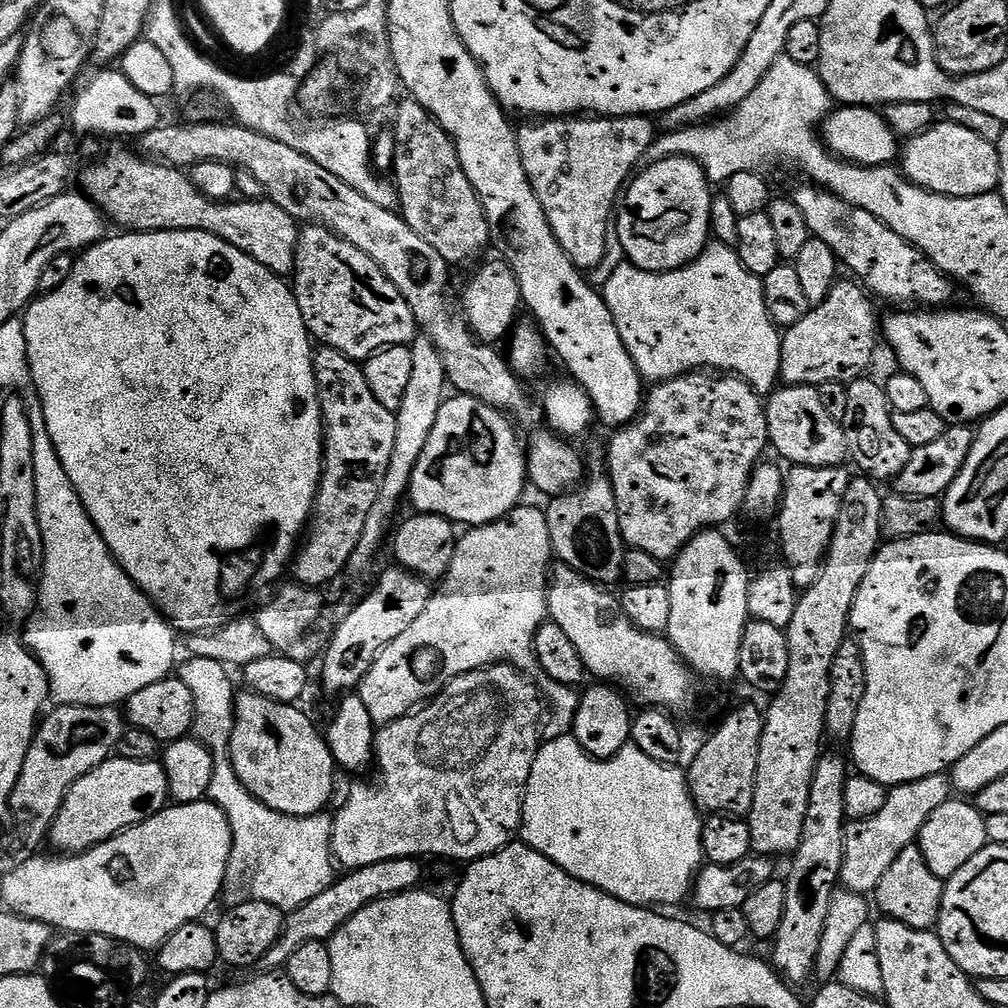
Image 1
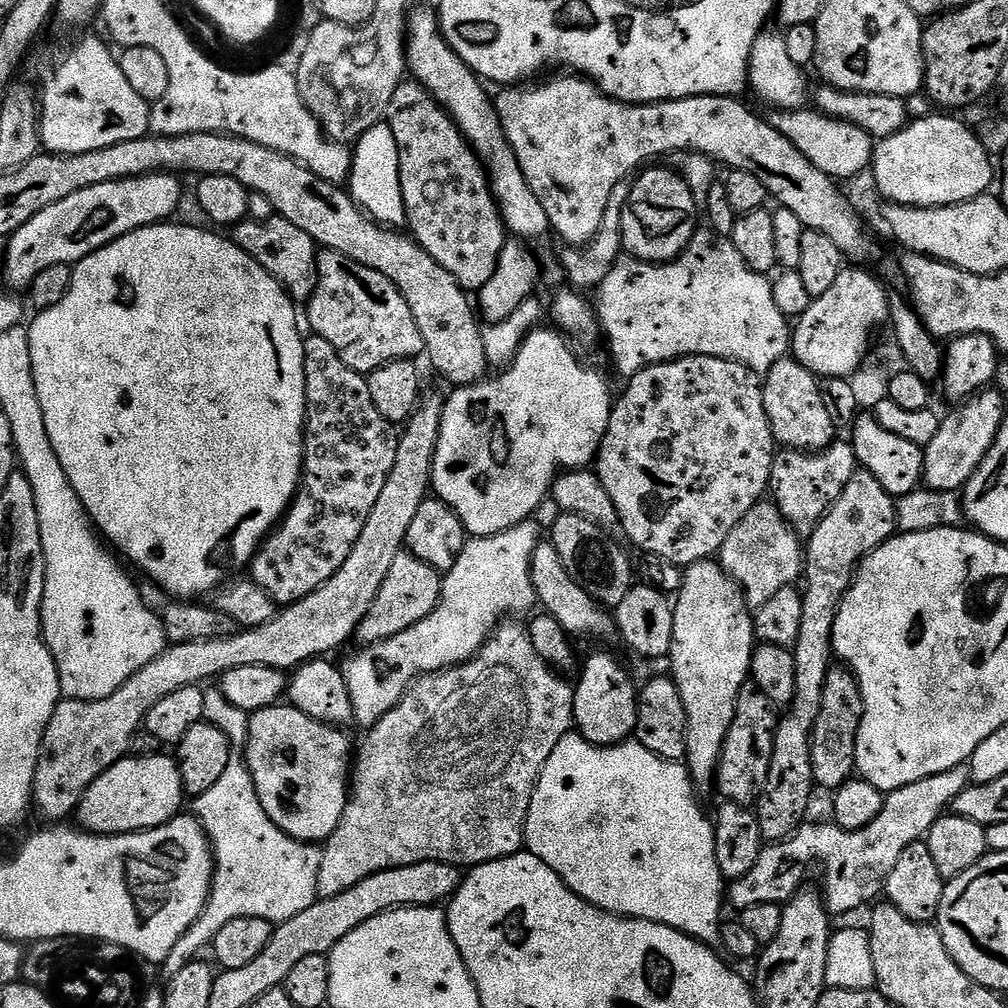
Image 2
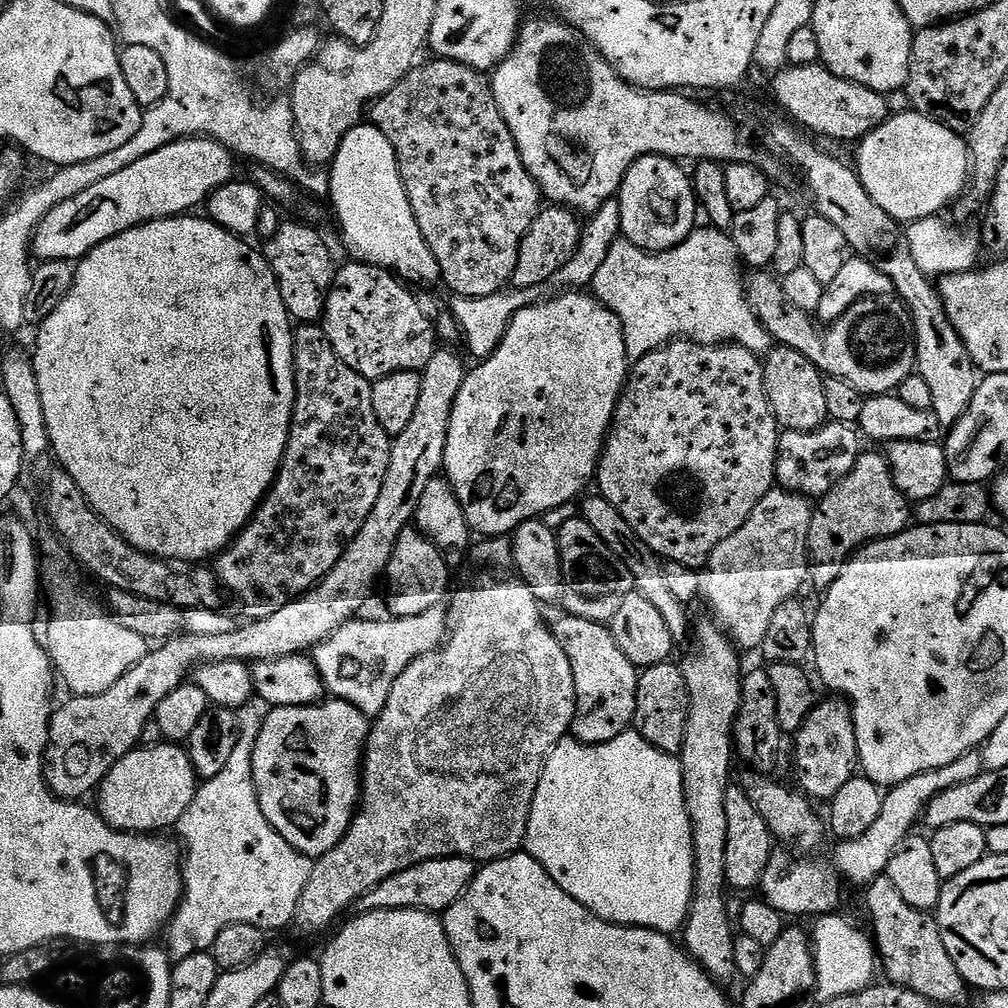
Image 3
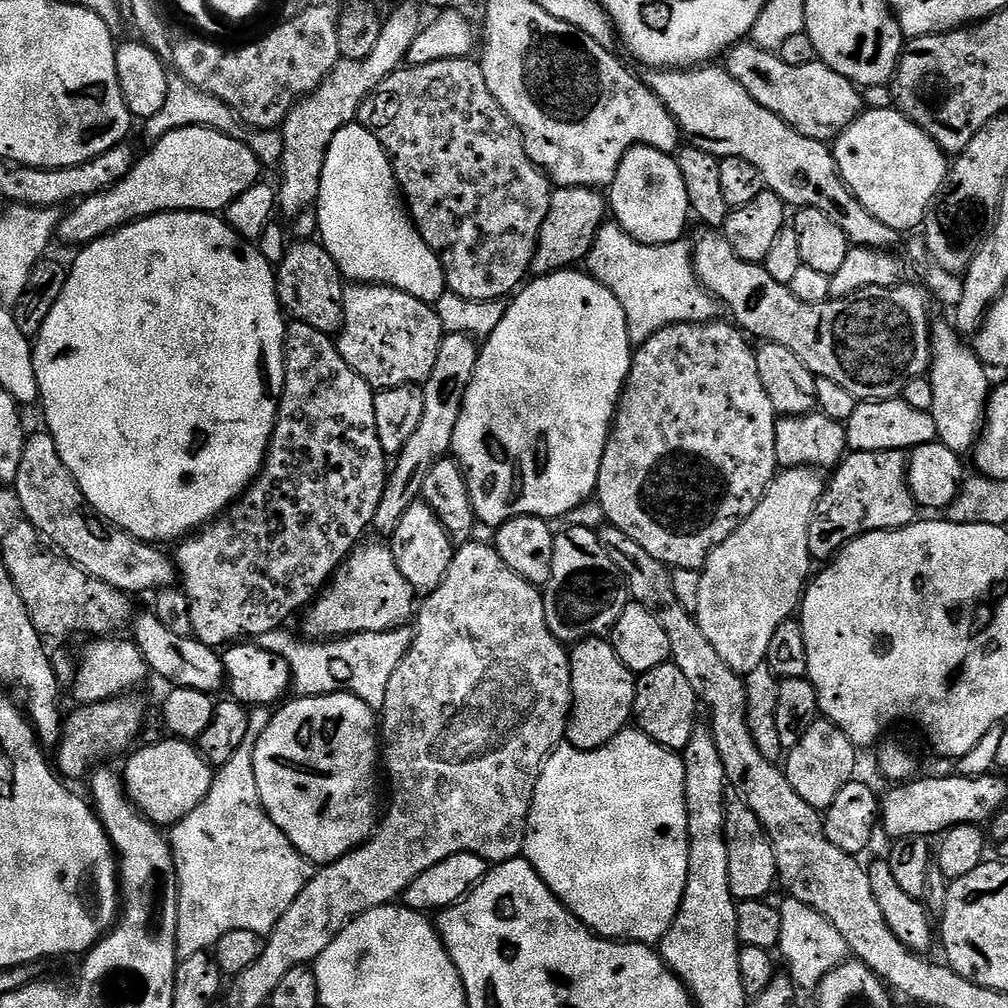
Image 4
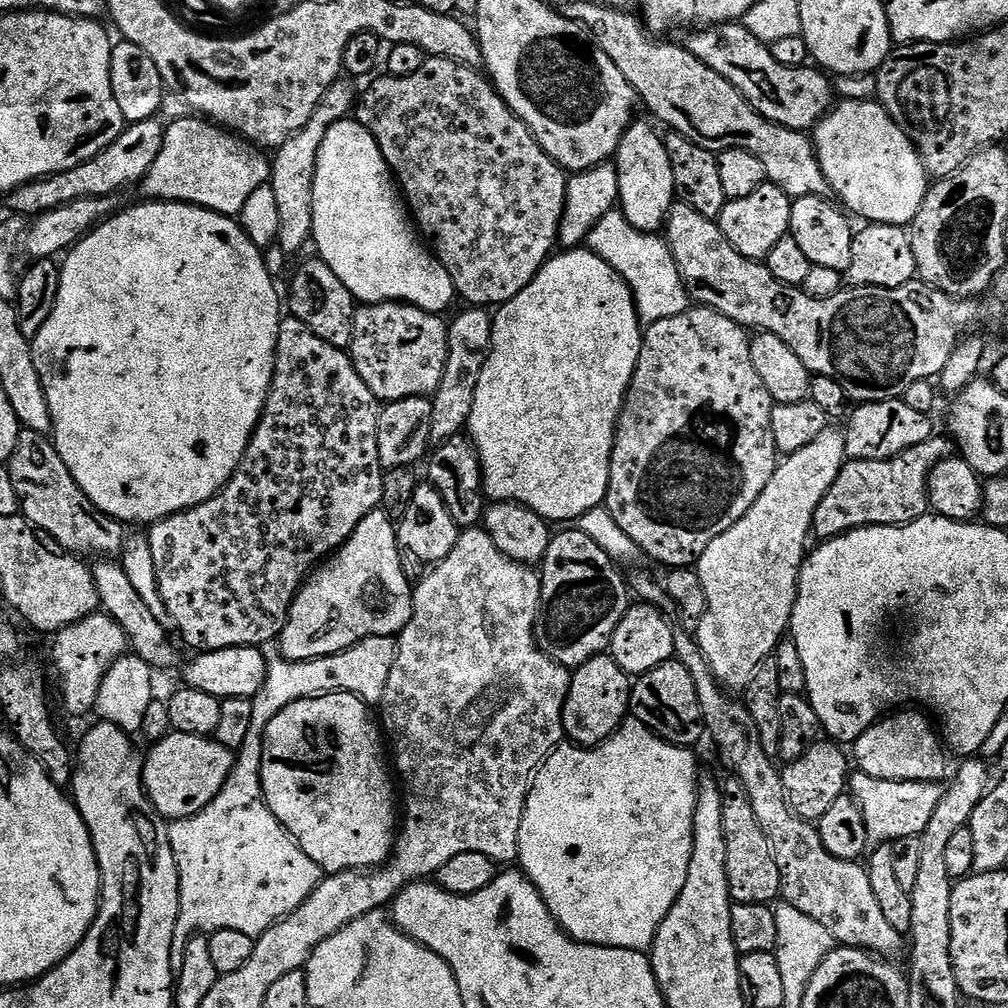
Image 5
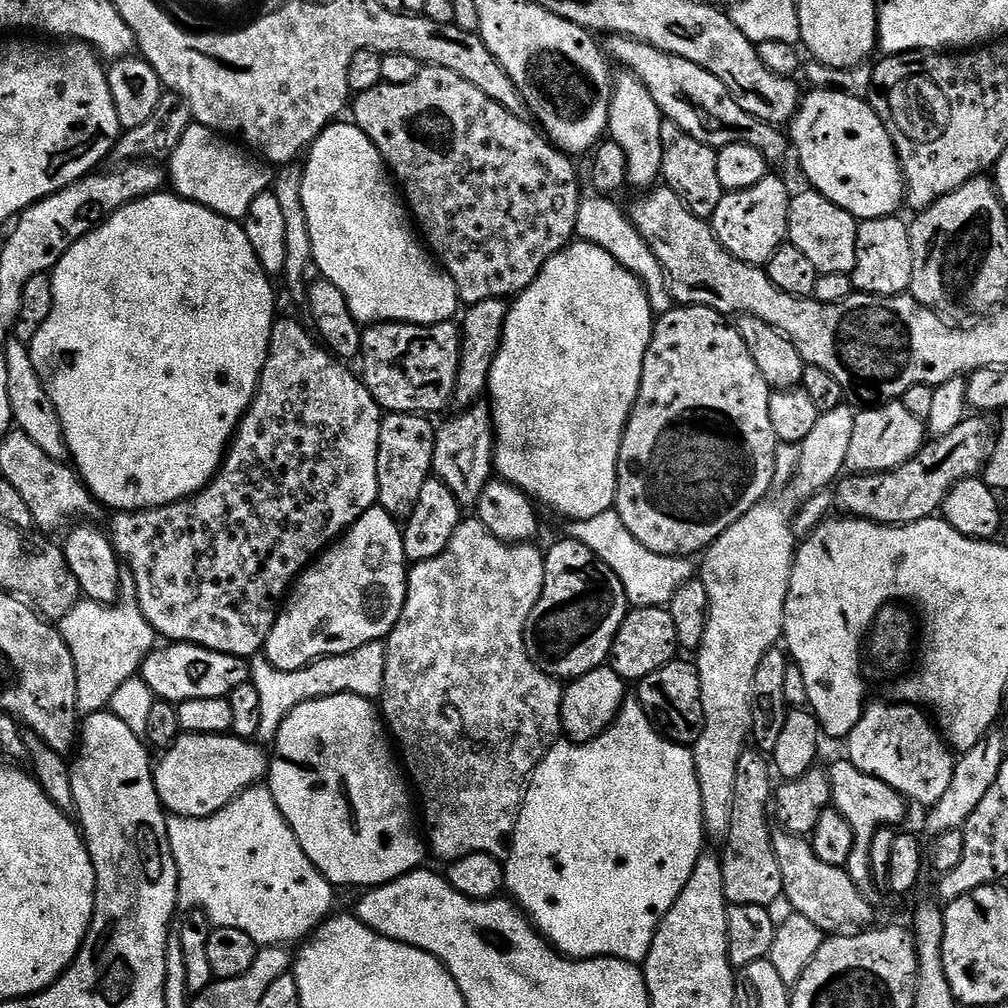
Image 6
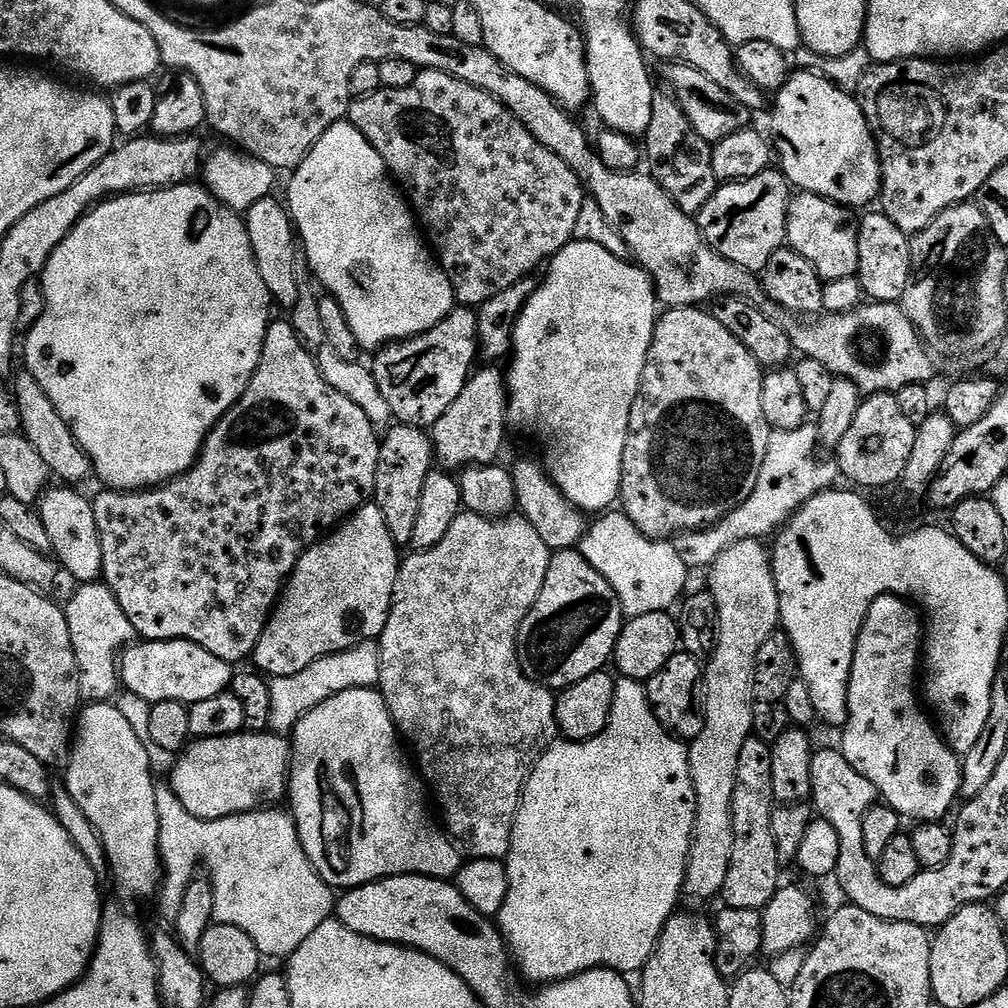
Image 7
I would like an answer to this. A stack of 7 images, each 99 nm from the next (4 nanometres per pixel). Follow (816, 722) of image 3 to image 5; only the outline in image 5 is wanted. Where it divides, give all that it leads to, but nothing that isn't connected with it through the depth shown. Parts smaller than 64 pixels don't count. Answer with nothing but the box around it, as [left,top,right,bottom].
[780,739,850,822]

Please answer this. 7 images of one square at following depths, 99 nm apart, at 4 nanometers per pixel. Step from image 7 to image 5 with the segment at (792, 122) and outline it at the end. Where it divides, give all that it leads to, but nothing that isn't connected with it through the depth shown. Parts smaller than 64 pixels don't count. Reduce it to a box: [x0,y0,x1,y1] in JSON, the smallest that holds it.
[814,99,930,225]

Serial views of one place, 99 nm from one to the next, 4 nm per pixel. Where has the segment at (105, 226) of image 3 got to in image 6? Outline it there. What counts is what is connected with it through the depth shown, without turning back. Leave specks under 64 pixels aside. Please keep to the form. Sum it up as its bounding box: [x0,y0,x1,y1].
[166,122,274,221]

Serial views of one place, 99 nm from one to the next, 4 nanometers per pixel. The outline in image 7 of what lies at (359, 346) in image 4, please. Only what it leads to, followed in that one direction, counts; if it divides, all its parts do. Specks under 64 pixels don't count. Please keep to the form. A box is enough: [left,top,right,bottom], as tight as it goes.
[370,306,479,430]

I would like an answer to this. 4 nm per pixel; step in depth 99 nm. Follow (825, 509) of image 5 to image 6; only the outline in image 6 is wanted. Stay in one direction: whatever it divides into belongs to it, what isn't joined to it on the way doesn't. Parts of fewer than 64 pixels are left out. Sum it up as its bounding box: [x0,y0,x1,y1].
[834,420,990,526]

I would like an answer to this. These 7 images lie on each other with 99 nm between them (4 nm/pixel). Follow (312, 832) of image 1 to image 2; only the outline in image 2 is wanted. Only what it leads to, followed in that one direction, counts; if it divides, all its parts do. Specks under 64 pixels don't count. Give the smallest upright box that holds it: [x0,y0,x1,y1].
[162,686,321,977]

